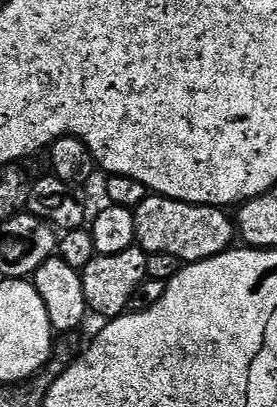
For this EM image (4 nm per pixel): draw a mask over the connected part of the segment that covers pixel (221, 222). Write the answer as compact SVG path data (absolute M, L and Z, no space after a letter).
M151 193L135 208L134 219L136 220L135 243L141 246L147 254L156 252L168 252L168 256L176 256L179 263L203 262L209 258L215 258L217 254L231 249L236 242L236 226L225 209L216 206L197 206L191 202L181 202L175 198L166 198L162 194Z

